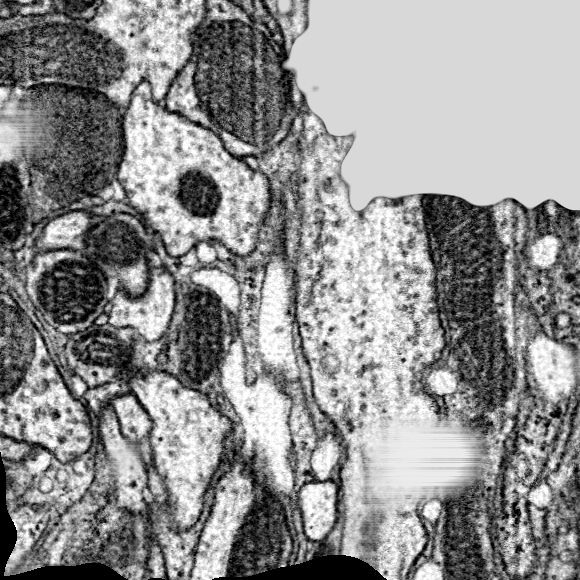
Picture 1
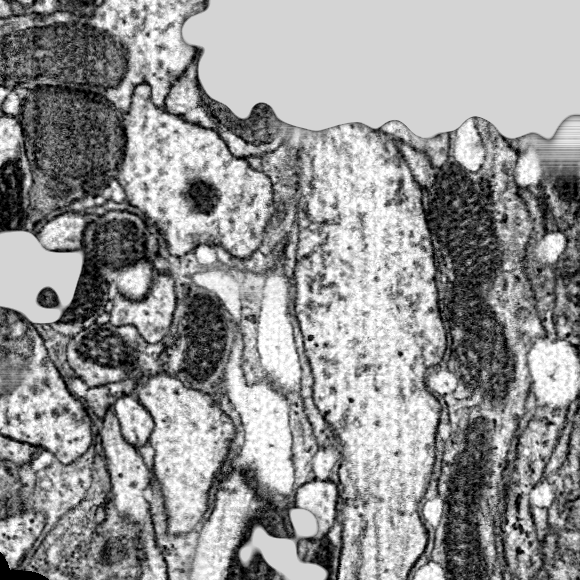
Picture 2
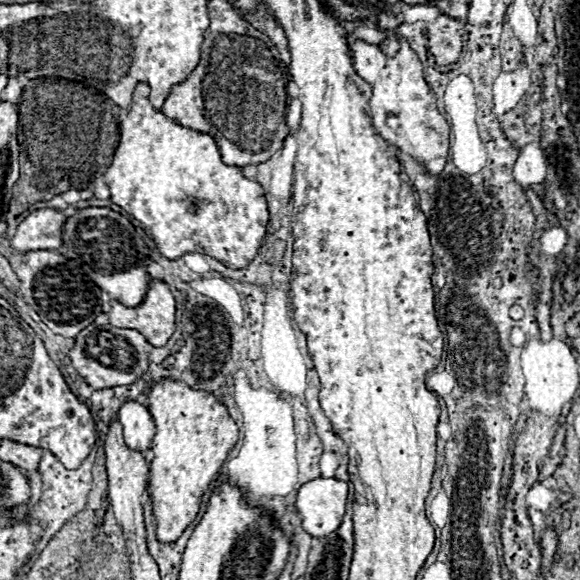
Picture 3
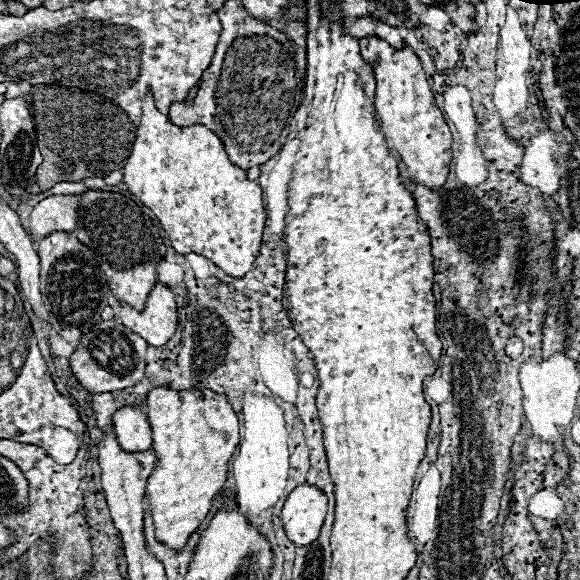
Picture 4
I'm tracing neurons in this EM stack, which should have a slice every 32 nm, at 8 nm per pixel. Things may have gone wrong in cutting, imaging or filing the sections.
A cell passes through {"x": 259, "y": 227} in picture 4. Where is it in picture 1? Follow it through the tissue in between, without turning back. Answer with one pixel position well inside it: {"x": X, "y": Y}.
{"x": 190, "y": 189}

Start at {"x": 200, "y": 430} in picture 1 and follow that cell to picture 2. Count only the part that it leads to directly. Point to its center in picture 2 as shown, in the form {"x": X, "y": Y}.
{"x": 191, "y": 435}

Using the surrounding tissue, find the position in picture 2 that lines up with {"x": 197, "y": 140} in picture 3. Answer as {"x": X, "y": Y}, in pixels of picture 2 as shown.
{"x": 204, "y": 135}

